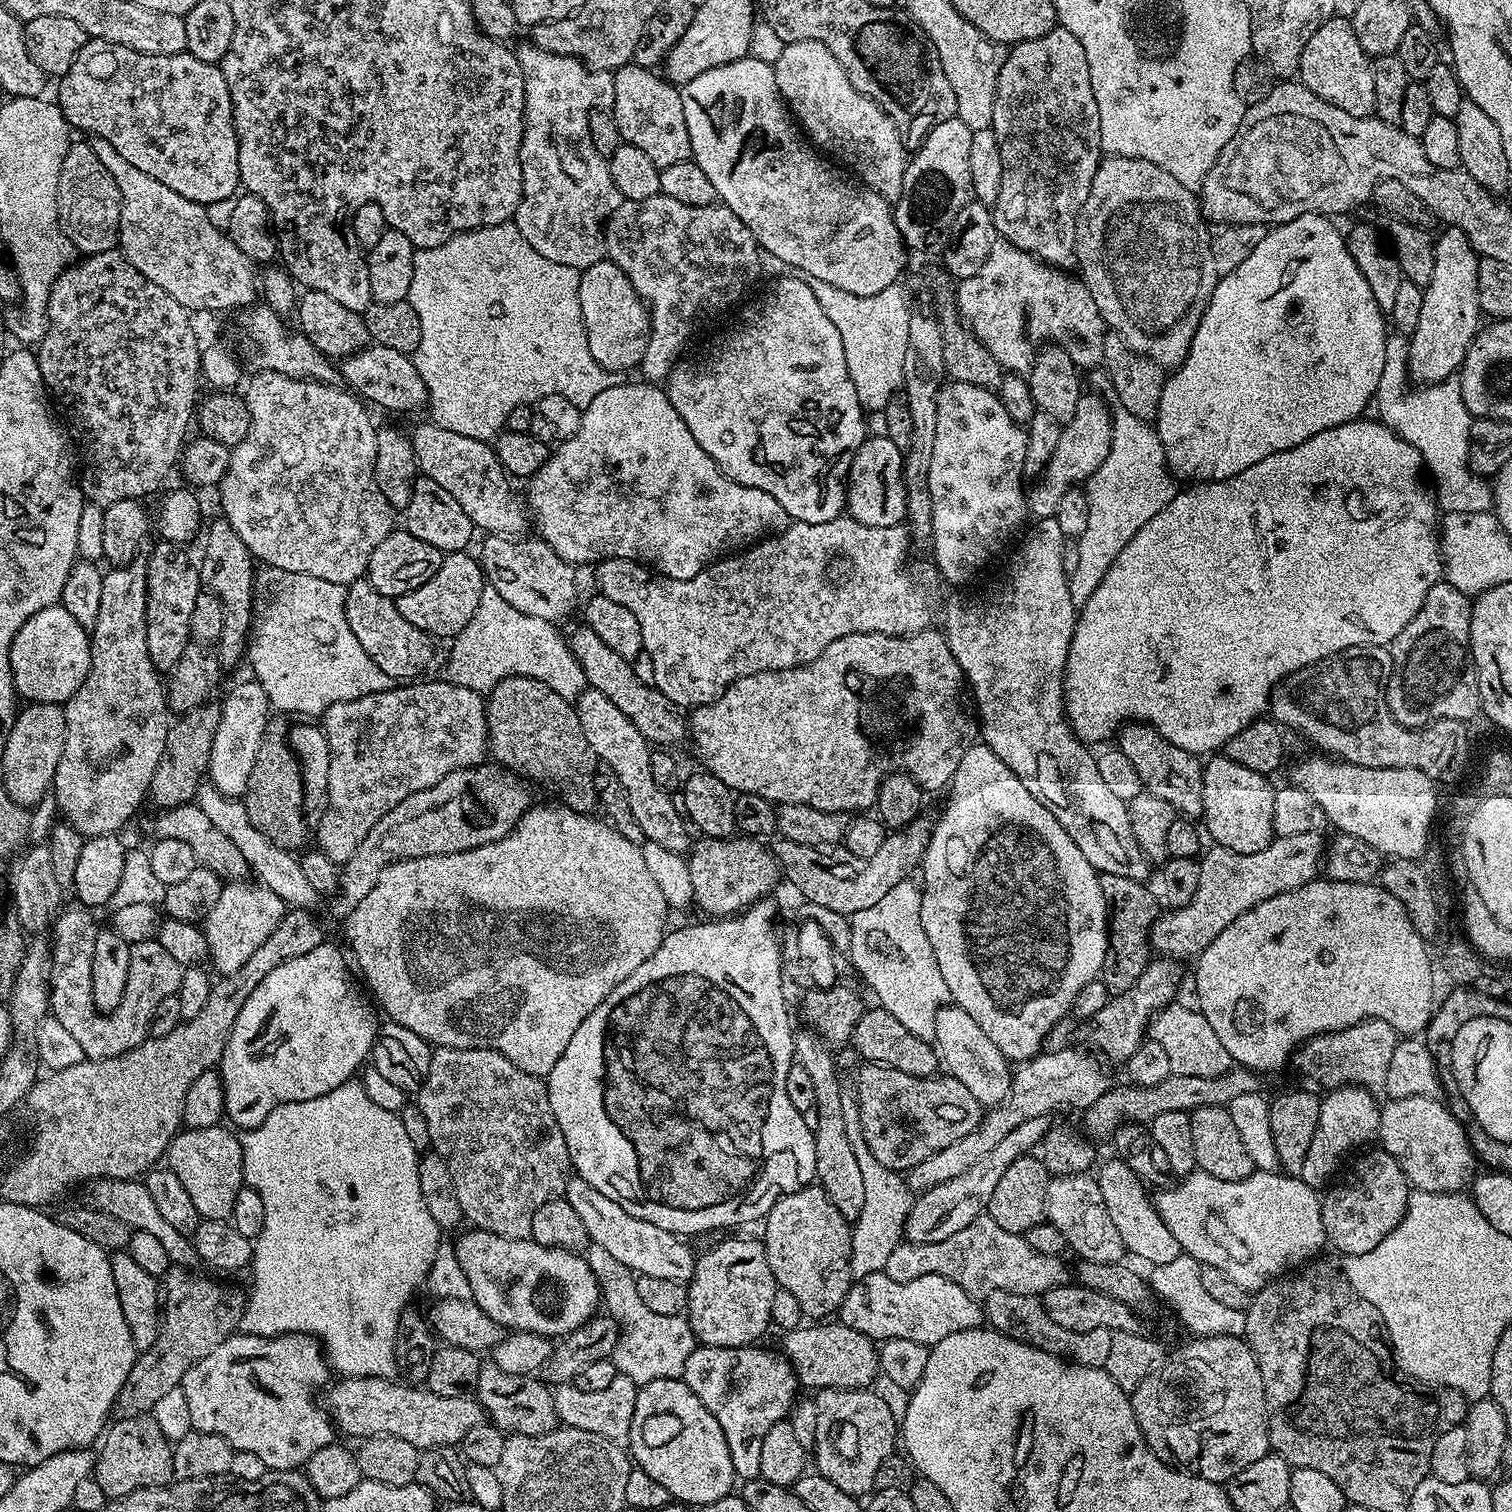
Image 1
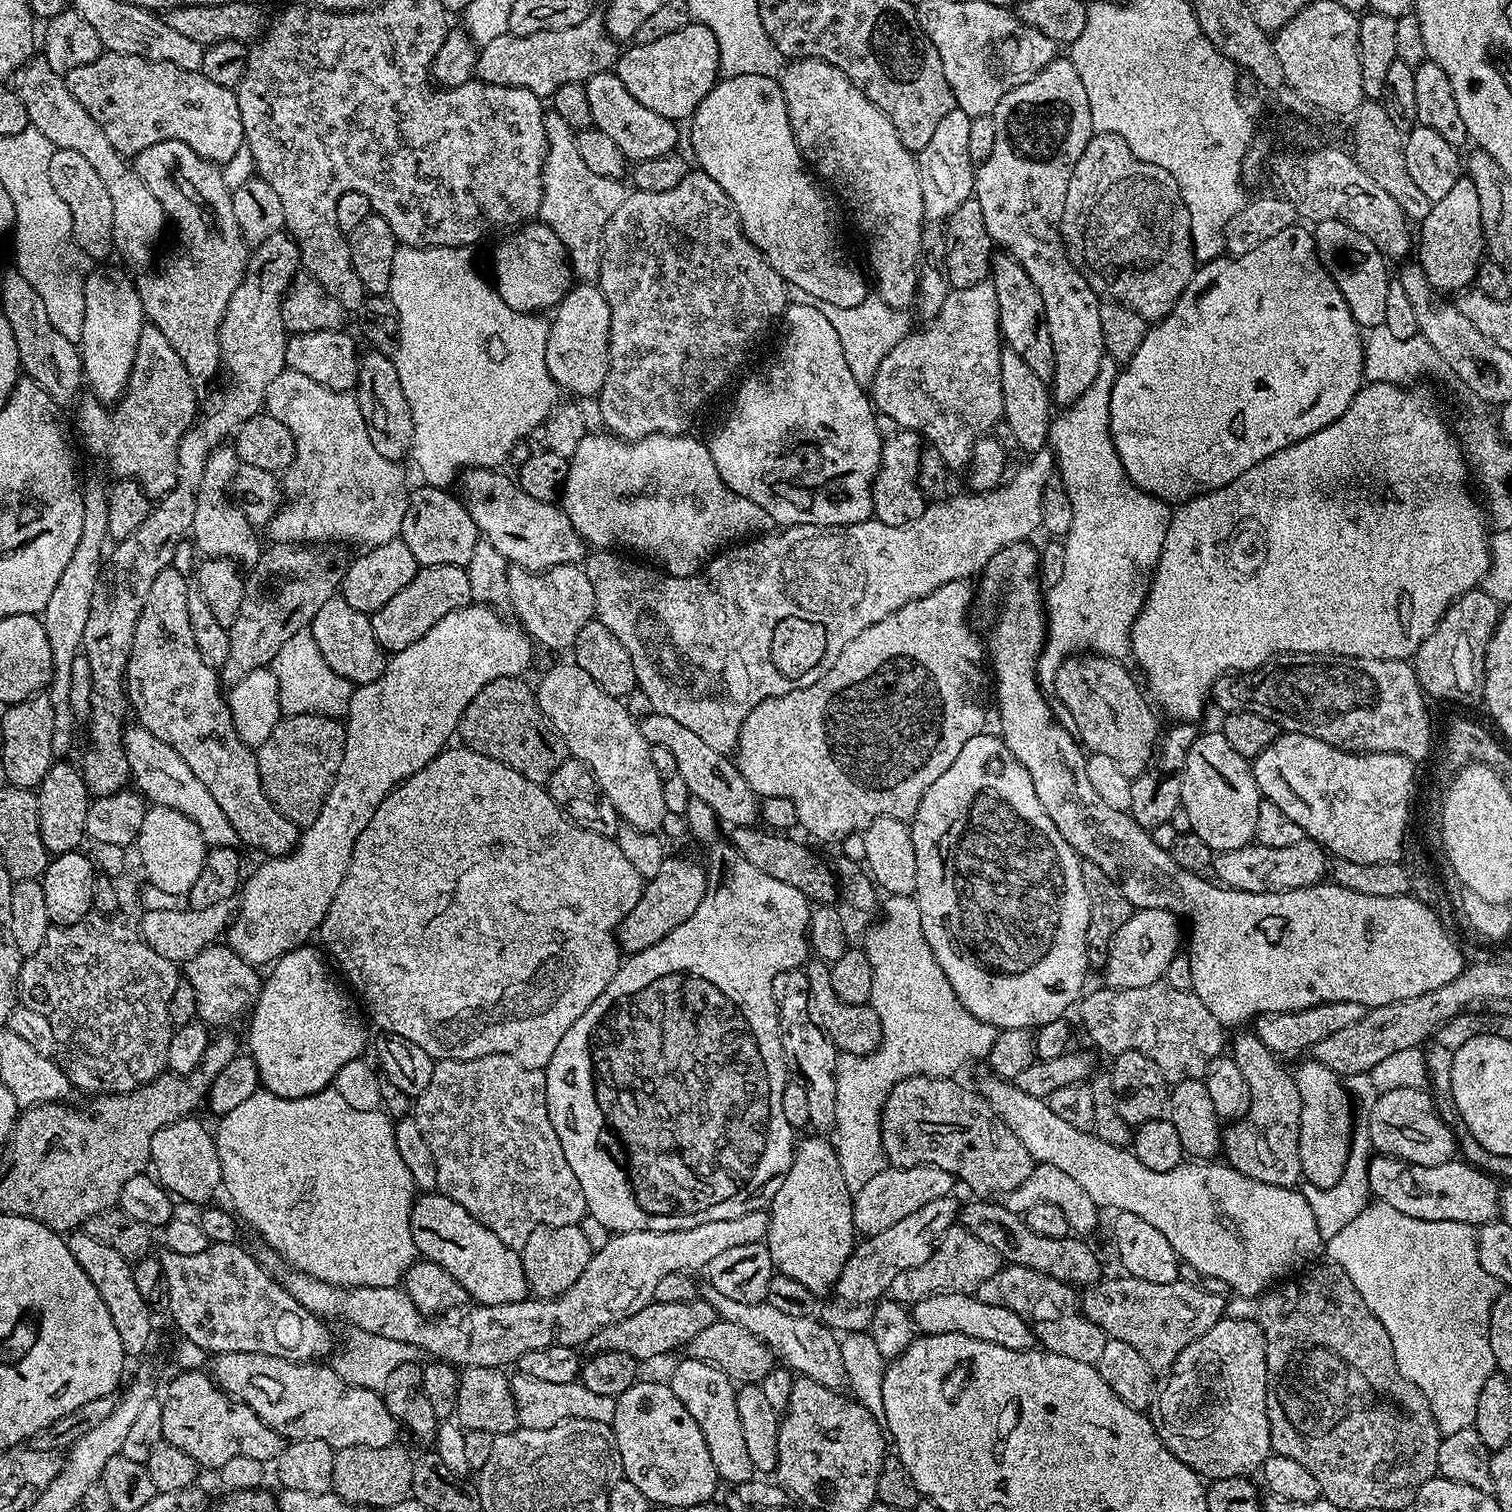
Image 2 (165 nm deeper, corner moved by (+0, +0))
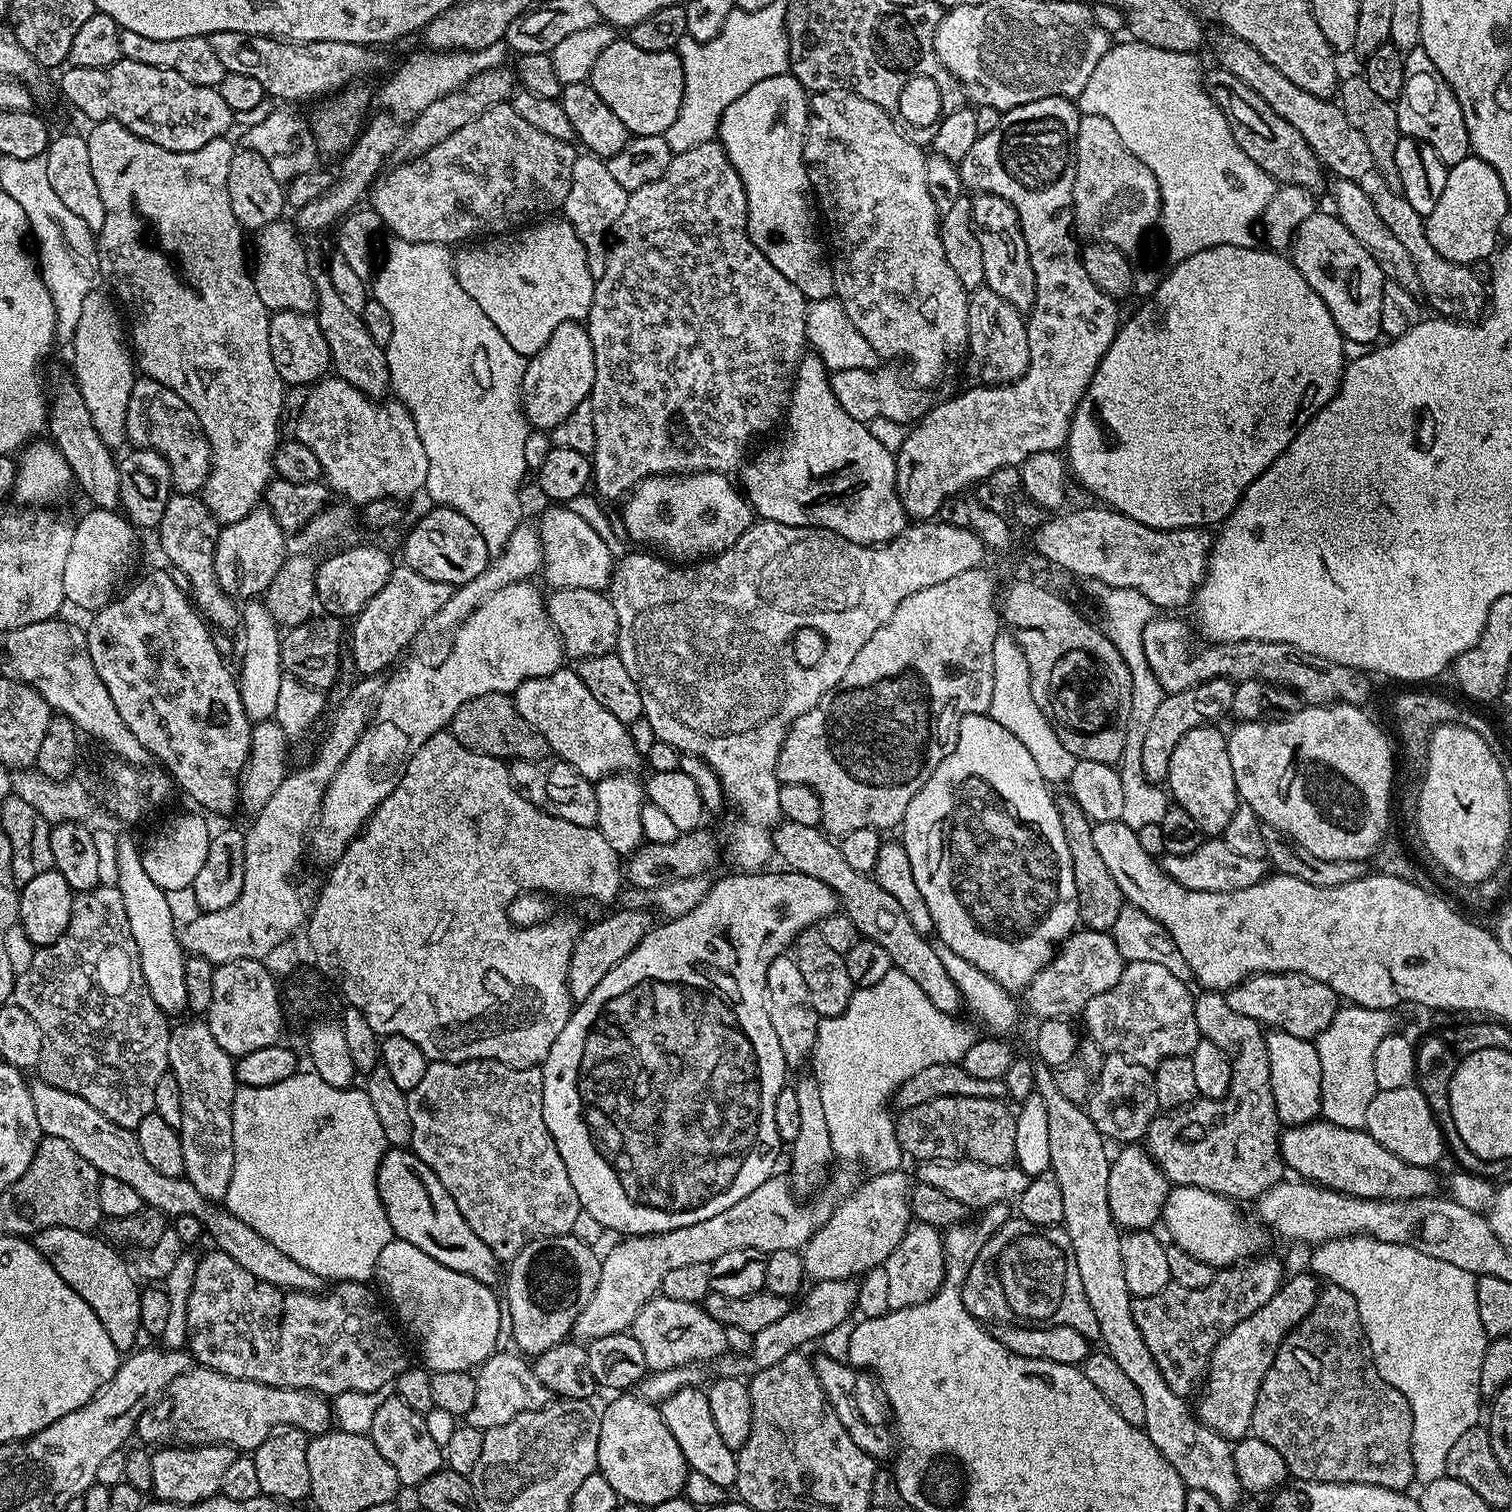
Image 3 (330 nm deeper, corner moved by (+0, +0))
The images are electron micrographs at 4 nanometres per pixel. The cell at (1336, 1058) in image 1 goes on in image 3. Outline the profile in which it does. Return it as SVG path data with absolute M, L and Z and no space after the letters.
M1257 972L1247 980L1236 984L1226 992L1228 1004L1238 1014L1246 1014L1246 1018L1254 1018L1265 1029L1276 1029L1292 1034L1297 1038L1315 1041L1317 1036L1326 1030L1338 1009L1338 997L1326 982L1318 982L1306 974L1297 972Z

